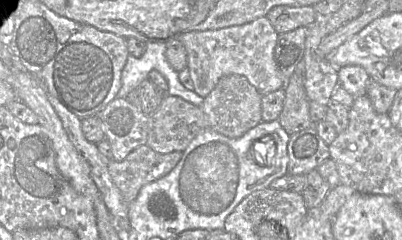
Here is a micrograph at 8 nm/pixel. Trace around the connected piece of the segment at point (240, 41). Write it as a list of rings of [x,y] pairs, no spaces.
[[[266,16],[244,25],[182,34],[177,40],[187,51],[187,68],[194,83],[193,91],[205,98],[221,78],[232,74],[245,76],[263,96],[283,88],[284,81],[274,59],[278,36]]]

